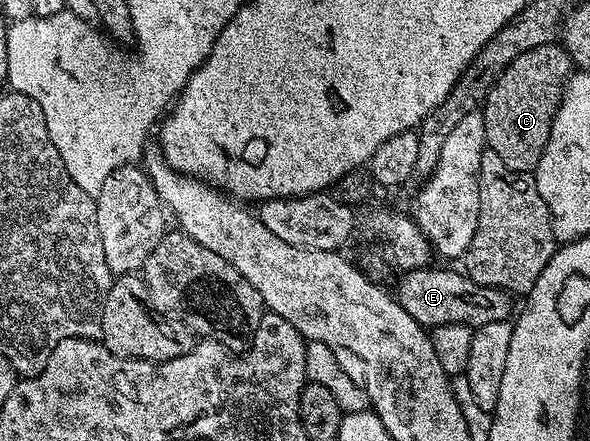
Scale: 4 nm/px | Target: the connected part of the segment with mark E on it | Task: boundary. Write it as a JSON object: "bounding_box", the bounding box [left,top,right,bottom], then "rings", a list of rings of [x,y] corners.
{"bounding_box":[399,266,512,330],"rings":[[[426,266],[411,271],[404,271],[399,277],[399,305],[409,313],[416,322],[430,330],[446,324],[466,324],[472,329],[485,326],[485,322],[511,320],[512,297],[499,288],[481,286],[473,282],[462,271],[454,272],[451,268],[433,268]]]}

